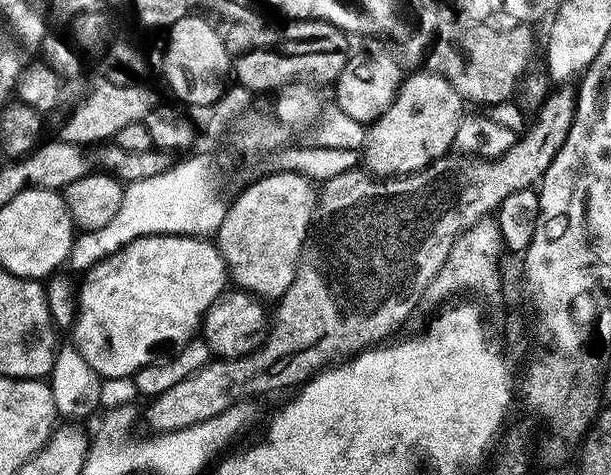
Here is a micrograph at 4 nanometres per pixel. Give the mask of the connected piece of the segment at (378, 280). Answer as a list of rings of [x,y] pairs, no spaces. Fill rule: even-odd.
[[[561,87],[558,89],[561,90],[558,93],[557,90],[552,92],[544,105],[539,109],[539,112],[536,114],[538,116],[537,122],[534,125],[532,122],[524,136],[518,140],[517,144],[511,147],[511,151],[507,151],[507,155],[503,155],[497,161],[482,161],[472,155],[450,155],[441,158],[433,165],[428,165],[422,173],[411,173],[408,177],[378,179],[368,172],[354,171],[339,175],[339,179],[331,179],[324,182],[319,189],[319,200],[316,210],[316,220],[319,224],[308,236],[308,241],[302,251],[302,257],[299,259],[298,270],[295,274],[295,281],[291,284],[291,289],[287,291],[285,297],[276,306],[278,308],[277,313],[275,309],[275,312],[272,314],[269,338],[251,355],[247,355],[243,359],[235,359],[234,361],[214,359],[210,361],[207,367],[203,367],[203,371],[199,371],[199,375],[191,375],[191,379],[171,387],[171,391],[167,391],[167,395],[159,395],[152,398],[148,402],[149,410],[145,413],[146,423],[154,429],[152,432],[158,435],[183,431],[185,428],[207,423],[208,420],[223,415],[229,408],[235,408],[236,405],[252,402],[255,399],[252,397],[265,397],[268,393],[281,393],[284,389],[296,390],[304,385],[305,382],[313,380],[318,373],[330,368],[331,363],[337,363],[342,359],[348,359],[356,354],[364,353],[365,350],[380,346],[383,342],[392,338],[389,336],[400,325],[405,325],[412,319],[413,312],[420,307],[421,300],[425,297],[425,292],[428,294],[432,290],[457,240],[471,227],[477,225],[480,221],[486,220],[491,214],[499,210],[509,196],[515,195],[516,192],[536,190],[540,186],[542,179],[547,175],[547,171],[551,171],[551,163],[555,163],[555,155],[559,155],[559,151],[563,150],[563,145],[571,133],[571,127],[575,123],[577,111],[578,90],[573,87]]]

